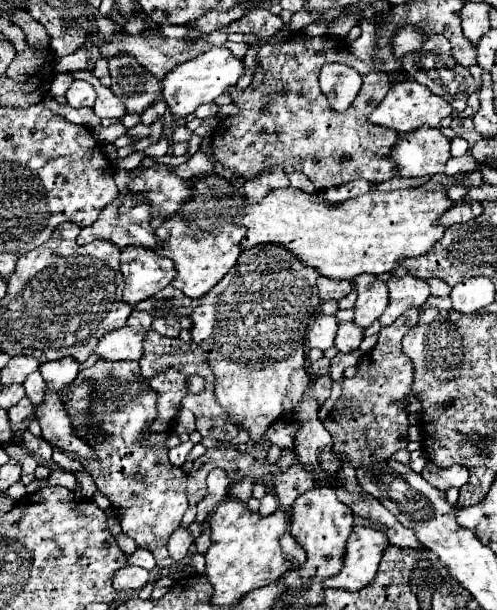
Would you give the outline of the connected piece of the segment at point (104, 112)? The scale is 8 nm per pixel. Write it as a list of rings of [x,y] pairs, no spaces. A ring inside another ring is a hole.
[[[76,70],[70,73],[74,79],[87,80],[97,90],[97,100],[95,100],[93,110],[95,110],[95,114],[99,118],[119,120],[119,118],[125,116],[125,106],[121,106],[121,100],[109,88],[105,88],[92,73],[88,73],[85,70]]]

